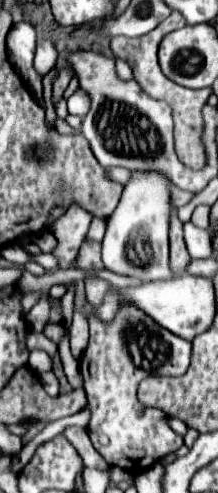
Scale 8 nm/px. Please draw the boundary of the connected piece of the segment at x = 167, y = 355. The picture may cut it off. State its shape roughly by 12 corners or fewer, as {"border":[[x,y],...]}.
{"border":[[133,304],[89,318],[79,360],[89,438],[133,475],[184,445],[143,406],[181,376],[191,342]]}

